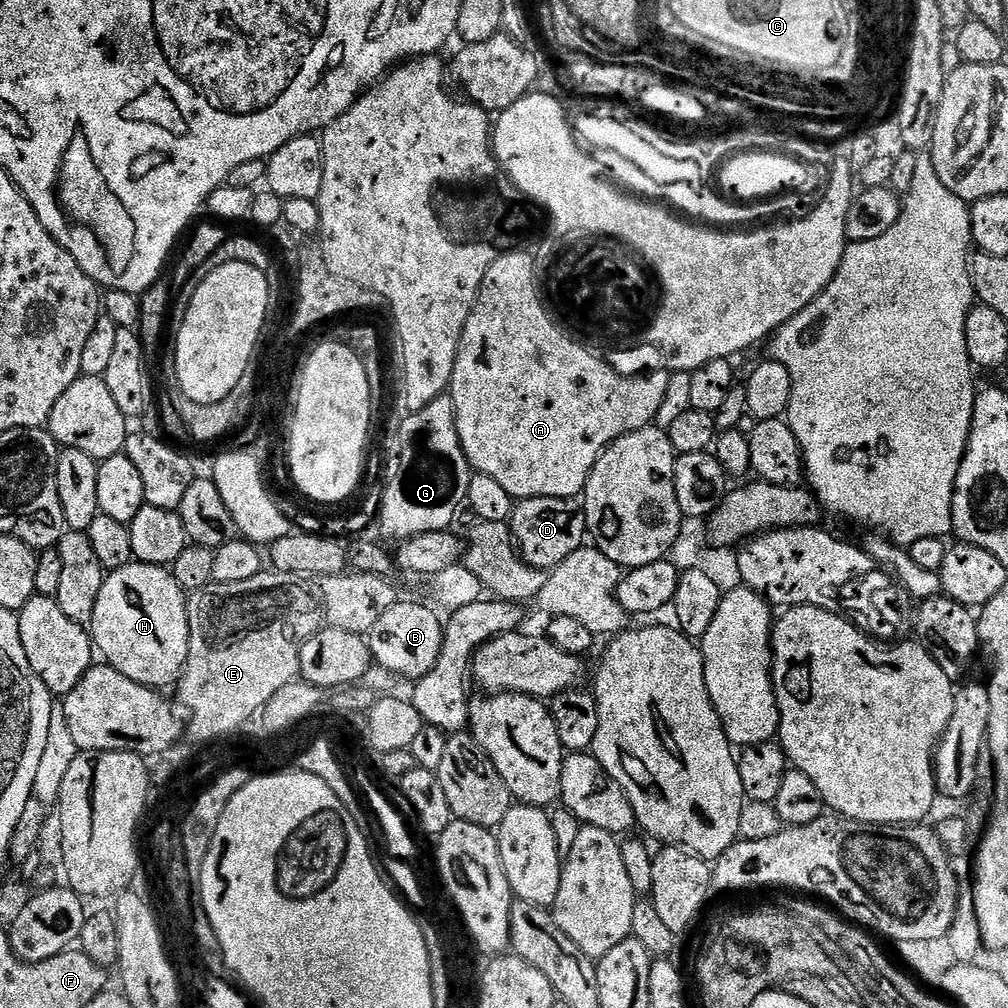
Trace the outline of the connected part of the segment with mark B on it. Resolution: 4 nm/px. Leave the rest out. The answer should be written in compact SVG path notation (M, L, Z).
M397 602L374 626L367 637L368 647L372 649L373 661L405 681L421 680L438 662L438 654L444 641L444 624L424 604L404 604Z

